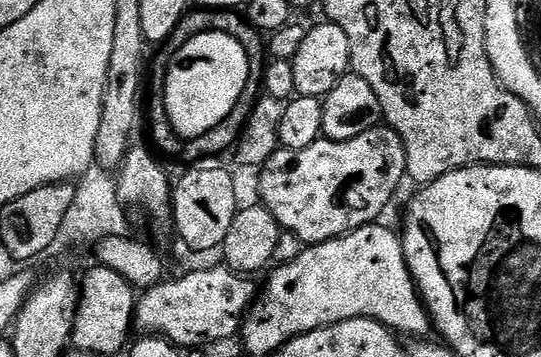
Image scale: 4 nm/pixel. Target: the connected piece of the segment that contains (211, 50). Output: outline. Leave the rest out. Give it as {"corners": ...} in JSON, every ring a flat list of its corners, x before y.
{"corners":[[199,33,185,43,169,66,165,78,165,110,177,135,190,142,198,136,214,133,219,124,229,118,249,80,249,58,245,46,228,33]]}

